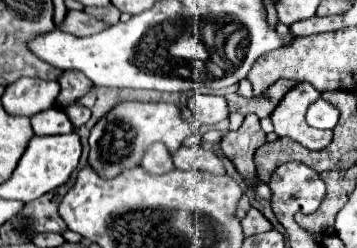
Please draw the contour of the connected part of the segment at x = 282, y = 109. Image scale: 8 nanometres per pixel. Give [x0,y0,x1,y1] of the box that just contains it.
[270,82,332,150]

